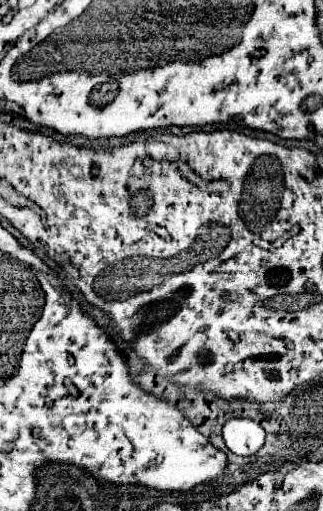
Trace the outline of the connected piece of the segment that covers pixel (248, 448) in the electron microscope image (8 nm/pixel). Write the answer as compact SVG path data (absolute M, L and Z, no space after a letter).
M230 419L224 429L226 447L242 457L254 455L266 443L266 431L252 419Z

